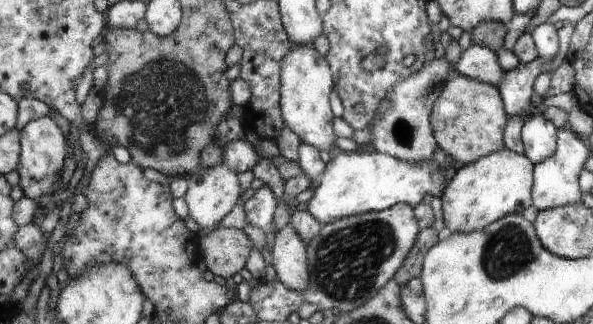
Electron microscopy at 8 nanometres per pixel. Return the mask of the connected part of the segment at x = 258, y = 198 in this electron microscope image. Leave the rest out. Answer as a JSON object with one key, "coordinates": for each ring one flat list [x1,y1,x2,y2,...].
{"coordinates":[[263,186,257,190,244,204,247,222,257,228,267,230,273,222,273,213,279,208,279,200,275,198,271,188]]}

